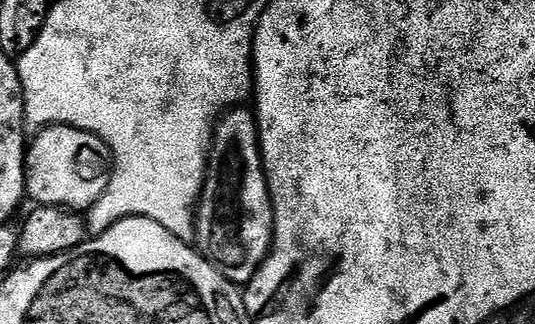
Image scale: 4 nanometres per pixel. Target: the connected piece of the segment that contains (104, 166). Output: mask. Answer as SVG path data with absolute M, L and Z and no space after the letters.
M49 125L41 128L36 138L31 138L24 159L24 187L29 198L33 197L36 205L57 205L63 209L85 211L104 192L112 181L112 153L102 139L94 134L69 125Z

